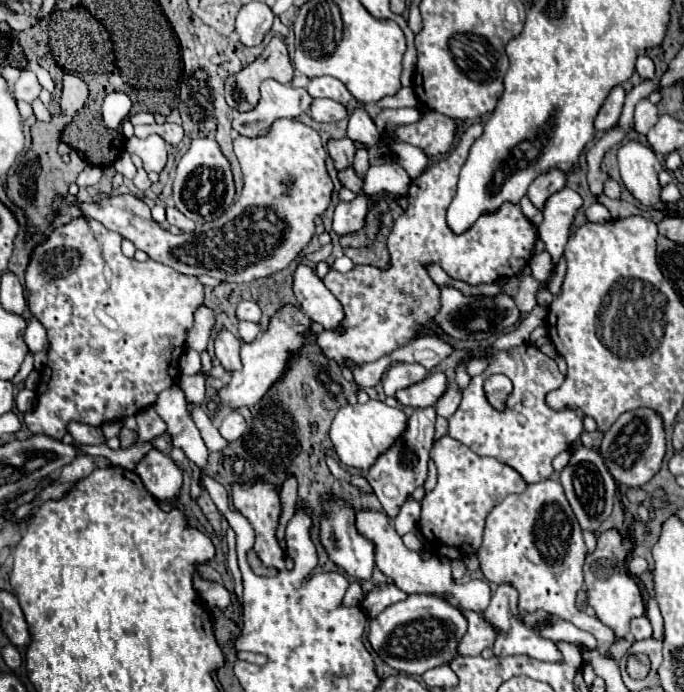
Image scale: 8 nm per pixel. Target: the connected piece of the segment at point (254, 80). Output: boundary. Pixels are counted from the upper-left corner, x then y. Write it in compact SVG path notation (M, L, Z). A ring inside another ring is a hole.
M273 37L263 53L225 81L227 105L235 111L251 111L259 103L259 85L265 79L289 83L293 79L293 63L289 49L281 37Z

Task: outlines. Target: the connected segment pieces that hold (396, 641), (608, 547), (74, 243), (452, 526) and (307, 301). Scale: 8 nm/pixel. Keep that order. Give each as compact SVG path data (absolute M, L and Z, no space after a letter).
M409 595L371 619L369 643L393 669L409 675L423 675L425 671L437 665L449 665L459 657L455 649L459 649L459 637L463 637L463 633L467 633L467 617L445 597Z
M607 529L597 535L597 547L591 551L583 565L585 575L585 591L587 591L587 603L595 609L597 617L609 625L619 637L625 637L629 631L629 621L633 617L645 615L645 599L641 595L641 589L637 581L627 571L627 557L633 549L633 543L629 537L625 537L617 529Z
M79 217L71 222L57 227L41 245L35 247L31 261L27 265L25 271L27 277L27 303L29 303L29 311L31 315L47 329L47 337L49 337L49 361L45 365L45 369L41 371L41 381L37 385L37 403L31 411L25 413L23 421L25 425L33 431L33 433L43 433L43 435L51 435L53 439L63 439L63 435L67 433L67 425L71 421L79 421L79 423L87 423L93 427L101 427L107 421L115 421L115 419L125 419L131 415L137 415L143 407L149 407L155 403L157 395L175 385L179 379L179 357L183 353L185 347L185 339L187 339L187 331L189 327L193 327L193 311L203 303L203 285L199 283L197 277L193 275L183 275L163 263L157 263L153 259L147 259L145 263L139 263L135 259L129 259L121 253L121 237L115 231L109 231L107 227L103 227L99 221L95 219L87 219Z
M453 437L437 441L431 449L431 459L437 465L437 485L421 499L419 531L423 541L433 555L447 557L451 561L467 555L467 543L469 553L477 553L489 511L509 493L523 493L527 483L509 465L503 465L493 457L479 457Z
M303 263L297 265L293 273L293 293L303 313L309 315L315 323L323 325L325 329L339 327L343 319L343 307L311 267Z

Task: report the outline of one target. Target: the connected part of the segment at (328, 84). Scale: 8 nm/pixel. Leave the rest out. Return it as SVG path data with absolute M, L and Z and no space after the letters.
M315 77L309 81L307 85L307 91L311 97L327 97L327 99L333 99L333 101L339 101L343 105L347 105L353 97L349 93L349 89L335 77Z

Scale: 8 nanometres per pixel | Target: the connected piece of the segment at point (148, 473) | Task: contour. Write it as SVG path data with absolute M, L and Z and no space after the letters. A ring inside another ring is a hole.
M151 449L137 463L135 471L153 497L173 499L179 495L179 489L183 483L183 473L169 455L161 453L157 449Z

